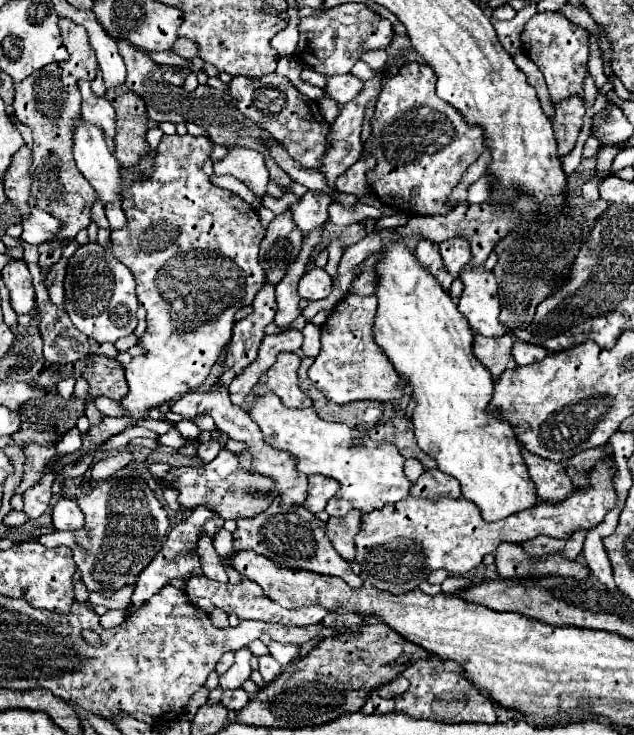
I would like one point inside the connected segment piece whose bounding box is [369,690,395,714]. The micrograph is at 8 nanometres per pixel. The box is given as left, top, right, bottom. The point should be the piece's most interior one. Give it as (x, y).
(382, 705)

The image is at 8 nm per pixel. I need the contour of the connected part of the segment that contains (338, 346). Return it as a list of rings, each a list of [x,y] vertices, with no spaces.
[[[349,294],[337,302],[327,322],[321,326],[321,352],[309,368],[309,380],[327,400],[335,404],[347,404],[355,400],[391,402],[403,396],[407,380],[395,370],[395,366],[391,366],[391,360],[373,338],[375,314],[375,296]]]

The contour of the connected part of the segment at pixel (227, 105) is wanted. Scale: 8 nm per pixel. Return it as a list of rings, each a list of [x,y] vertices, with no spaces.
[[[125,38],[117,40],[117,48],[119,48],[119,52],[121,52],[123,60],[125,60],[125,66],[127,66],[127,88],[133,90],[135,94],[139,94],[139,98],[143,98],[143,102],[147,106],[149,120],[153,120],[153,122],[173,122],[173,124],[195,122],[201,128],[205,128],[205,132],[211,138],[211,142],[215,142],[219,146],[225,146],[225,148],[241,146],[241,148],[251,148],[251,150],[261,152],[265,156],[269,176],[277,186],[287,188],[289,184],[293,184],[293,180],[279,168],[279,164],[269,154],[271,142],[277,142],[277,140],[265,128],[259,128],[253,120],[245,118],[241,114],[241,110],[235,106],[235,102],[233,102],[229,92],[215,90],[215,88],[211,88],[207,84],[197,86],[195,92],[187,92],[183,86],[173,86],[173,84],[165,82],[163,80],[163,72],[165,72],[163,66],[153,62],[151,56],[145,50],[133,46]]]

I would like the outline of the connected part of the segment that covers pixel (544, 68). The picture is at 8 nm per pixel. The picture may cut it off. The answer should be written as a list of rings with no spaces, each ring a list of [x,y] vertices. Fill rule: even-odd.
[[[561,12],[535,14],[525,24],[521,42],[525,46],[527,56],[543,72],[553,102],[559,102],[573,94],[583,94],[583,78],[589,60],[589,42],[587,42],[587,32],[581,26],[567,20]]]

